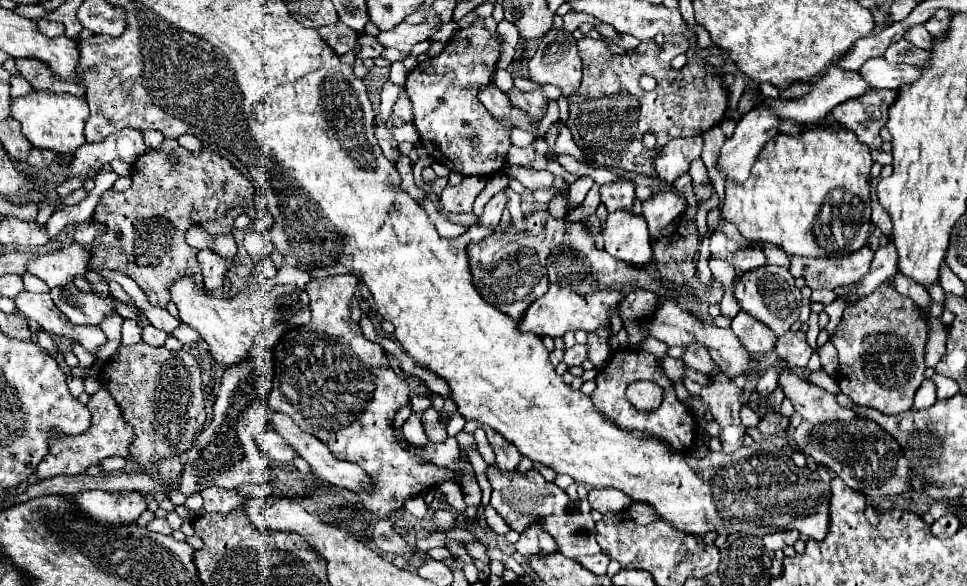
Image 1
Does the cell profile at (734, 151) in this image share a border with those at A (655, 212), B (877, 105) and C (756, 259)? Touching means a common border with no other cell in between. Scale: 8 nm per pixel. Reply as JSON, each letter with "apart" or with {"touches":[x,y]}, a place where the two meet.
{"A":"apart","B":{"touches":[846,101]},"C":"apart"}

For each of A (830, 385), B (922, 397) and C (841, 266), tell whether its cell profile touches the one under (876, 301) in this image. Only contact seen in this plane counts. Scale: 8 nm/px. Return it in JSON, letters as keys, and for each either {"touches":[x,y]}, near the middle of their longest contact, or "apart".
{"A":{"touches":[837,383]},"B":{"touches":[915,393]},"C":"apart"}

